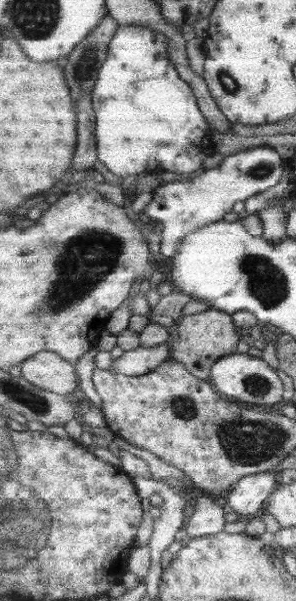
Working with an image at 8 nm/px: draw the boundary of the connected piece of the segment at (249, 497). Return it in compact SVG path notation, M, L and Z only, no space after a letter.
M268 471L245 476L222 497L222 502L240 518L248 519L260 515L263 503L269 499L277 485L274 473Z

